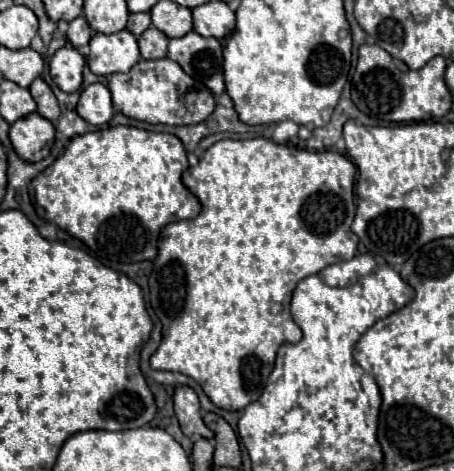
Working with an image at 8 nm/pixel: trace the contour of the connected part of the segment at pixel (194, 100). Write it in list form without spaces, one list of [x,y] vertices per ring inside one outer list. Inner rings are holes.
[[[168,57],[146,61],[140,59],[130,71],[110,75],[108,89],[112,93],[112,103],[126,117],[146,121],[146,123],[166,123],[166,125],[196,125],[204,121],[216,107],[214,95],[208,87],[182,71],[182,67]]]

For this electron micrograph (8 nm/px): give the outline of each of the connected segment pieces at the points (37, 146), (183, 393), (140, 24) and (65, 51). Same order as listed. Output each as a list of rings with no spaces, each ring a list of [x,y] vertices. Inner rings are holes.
[[[30,113],[10,125],[10,141],[16,153],[26,161],[48,157],[54,145],[54,133],[54,125],[38,113]]]
[[[176,387],[174,391],[174,411],[180,421],[180,427],[184,435],[188,437],[206,437],[214,439],[214,433],[204,425],[202,415],[200,415],[200,401],[198,395],[194,393],[192,387]]]
[[[132,13],[132,15],[128,17],[128,27],[126,27],[126,29],[138,37],[138,35],[144,33],[150,25],[152,25],[150,13]]]
[[[62,47],[50,61],[50,75],[52,81],[66,93],[74,93],[82,87],[82,71],[84,71],[84,57],[74,47]]]

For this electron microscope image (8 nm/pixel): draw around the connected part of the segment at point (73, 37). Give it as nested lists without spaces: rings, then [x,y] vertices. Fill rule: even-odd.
[[[82,15],[76,17],[74,21],[70,21],[70,29],[66,31],[66,37],[68,37],[68,41],[70,41],[74,47],[86,45],[92,35],[94,35],[94,31],[90,29],[86,17],[82,17]]]

